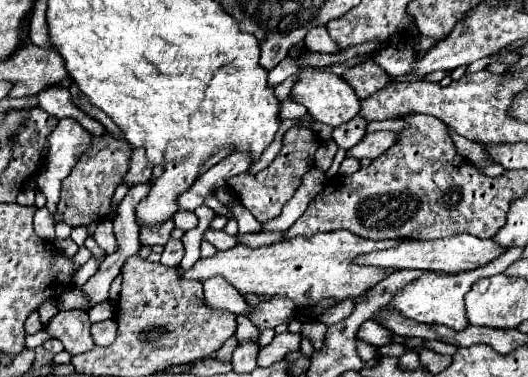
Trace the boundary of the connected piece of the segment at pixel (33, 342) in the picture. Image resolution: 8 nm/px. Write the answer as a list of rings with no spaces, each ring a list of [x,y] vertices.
[[[45,329],[40,330],[36,334],[26,335],[25,345],[27,348],[35,349],[41,346],[46,340],[50,339],[51,336],[47,333]]]

